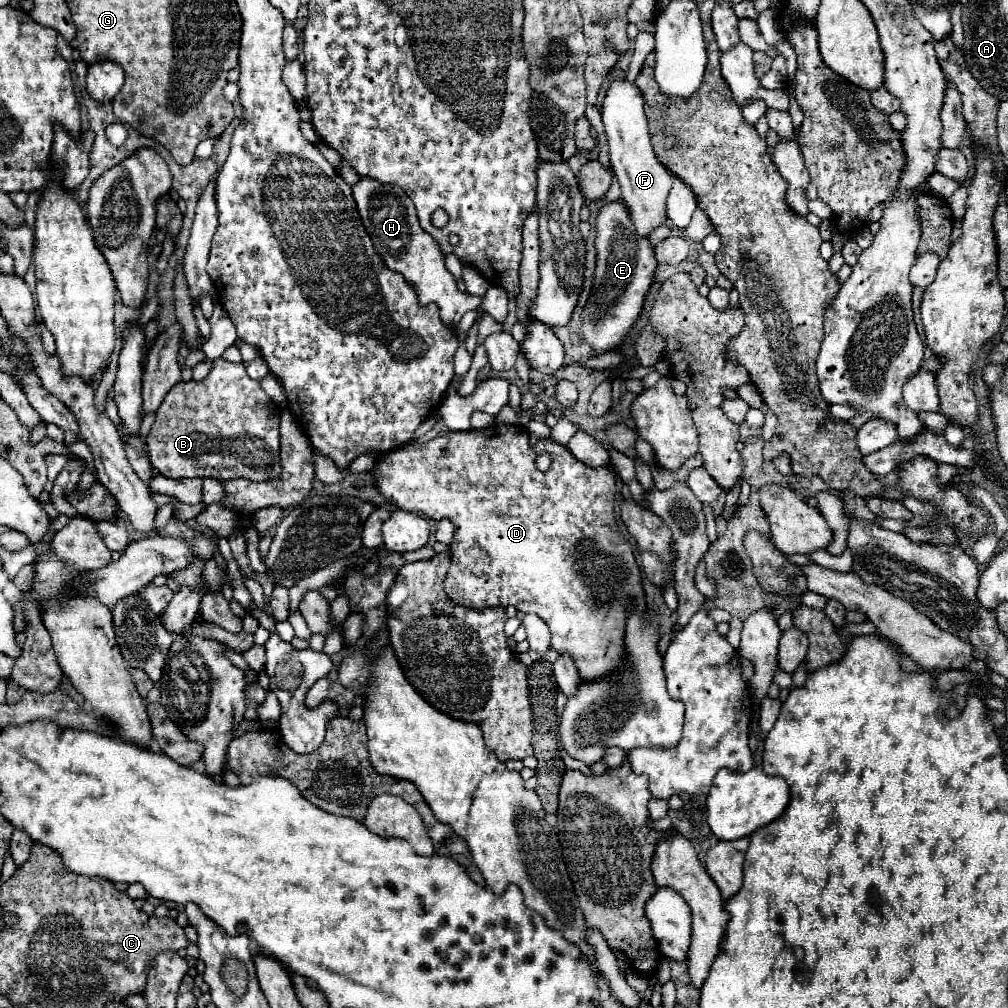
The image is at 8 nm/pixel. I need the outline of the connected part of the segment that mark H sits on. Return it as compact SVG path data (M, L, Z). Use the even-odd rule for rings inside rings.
M359 178L359 182L355 182L351 190L357 202L359 216L367 234L373 240L375 250L381 254L381 258L391 270L401 272L405 280L415 286L421 304L435 302L441 310L441 320L451 326L457 326L465 312L477 310L481 298L473 298L471 294L459 292L453 274L445 266L445 256L441 254L441 248L431 238L431 234L421 230L413 202L399 186L387 184L385 192L385 184L377 182L375 178Z

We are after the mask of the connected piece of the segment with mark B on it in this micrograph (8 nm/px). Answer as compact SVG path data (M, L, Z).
M219 358L213 362L213 370L203 382L179 382L169 390L163 404L155 414L153 428L145 438L149 448L149 460L153 468L167 478L247 478L247 480L275 480L281 474L279 464L279 418L281 410L263 392L257 380L251 380L243 364L227 362Z

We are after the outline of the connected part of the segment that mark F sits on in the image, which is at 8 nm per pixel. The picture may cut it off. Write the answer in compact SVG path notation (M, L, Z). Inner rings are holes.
M625 76L611 80L601 116L609 140L611 168L615 170L615 176L621 184L621 200L629 208L637 234L649 236L657 226L665 224L665 200L675 176L657 160L653 152L649 124L645 118L645 98L641 90L637 90L635 82L627 80Z

